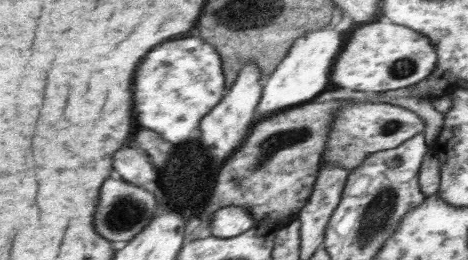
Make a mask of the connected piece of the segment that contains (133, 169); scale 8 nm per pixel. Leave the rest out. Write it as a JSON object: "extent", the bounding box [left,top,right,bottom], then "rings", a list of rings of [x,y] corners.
{"extent":[115,148,157,186],"rings":[[[123,148],[123,152],[115,156],[115,170],[119,172],[121,179],[139,186],[157,178],[157,172],[153,170],[149,156],[145,151],[135,148]]]}

